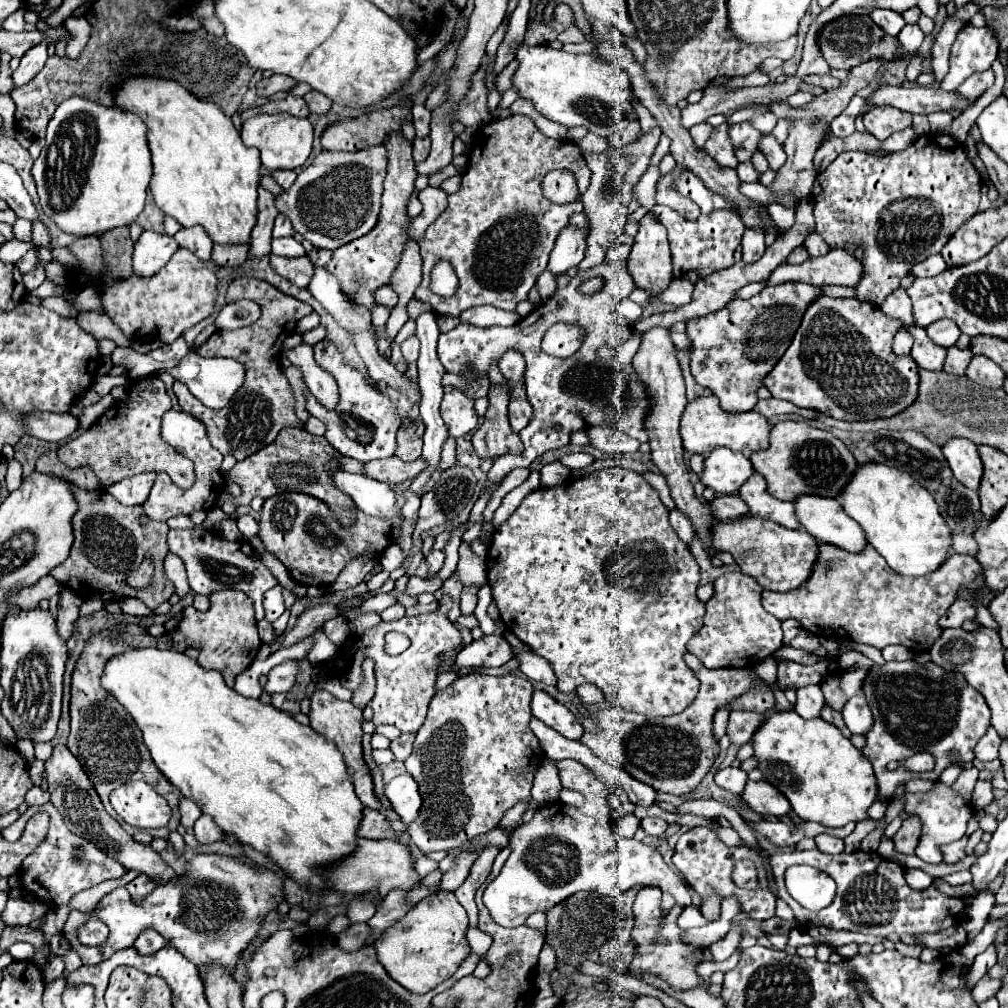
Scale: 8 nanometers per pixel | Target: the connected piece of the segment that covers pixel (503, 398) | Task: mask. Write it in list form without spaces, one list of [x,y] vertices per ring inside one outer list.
[[[489,388],[489,410],[485,412],[483,424],[473,434],[473,450],[479,458],[495,460],[503,454],[520,454],[523,452],[523,443],[519,434],[511,432],[507,420],[507,404],[509,394],[503,388]]]

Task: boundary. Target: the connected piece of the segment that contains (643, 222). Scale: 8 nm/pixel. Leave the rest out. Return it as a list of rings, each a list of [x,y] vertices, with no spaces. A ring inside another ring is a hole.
[[[647,212],[639,220],[639,232],[629,254],[629,272],[639,288],[657,296],[671,282],[671,256],[665,226]]]

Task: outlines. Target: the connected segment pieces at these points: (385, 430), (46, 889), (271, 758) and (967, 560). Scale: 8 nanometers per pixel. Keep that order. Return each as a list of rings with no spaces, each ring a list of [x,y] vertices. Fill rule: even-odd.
[[[325,338],[317,342],[313,350],[315,350],[315,362],[323,370],[333,374],[337,382],[337,390],[339,390],[339,402],[333,410],[327,410],[309,390],[303,392],[309,414],[319,418],[327,426],[325,438],[331,442],[331,446],[337,452],[349,458],[355,458],[359,462],[393,456],[395,446],[397,446],[397,430],[401,426],[401,416],[397,414],[397,402],[391,400],[387,394],[383,394],[373,384],[369,384],[355,366],[347,364],[343,360],[343,354],[331,340]]]
[[[47,802],[43,806],[29,806],[11,826],[3,828],[1,834],[21,834],[25,822],[39,810],[45,810],[49,812],[51,816],[51,824],[49,824],[49,834],[47,838],[41,842],[41,846],[23,860],[23,866],[21,866],[21,886],[27,888],[29,892],[33,894],[39,894],[39,900],[47,906],[67,906],[69,900],[81,892],[81,890],[87,890],[91,886],[97,886],[105,880],[115,880],[115,878],[121,878],[127,874],[127,870],[115,862],[113,858],[109,858],[103,850],[99,850],[95,846],[95,842],[87,840],[87,838],[79,838],[77,834],[71,834],[71,830],[67,830],[67,826],[63,824],[63,818],[61,814],[57,812],[57,808]],[[43,894],[43,896],[41,896]]]
[[[127,648],[123,654],[109,658],[101,686],[139,724],[143,742],[159,772],[185,798],[209,814],[223,832],[235,834],[241,842],[273,858],[295,882],[309,890],[327,888],[315,868],[345,858],[355,850],[355,830],[363,810],[347,776],[343,756],[333,742],[321,738],[311,726],[301,726],[275,706],[237,694],[225,686],[217,670],[205,670],[195,658],[175,650]]]
[[[817,544],[817,560],[807,582],[787,592],[763,592],[763,608],[777,620],[793,618],[807,632],[817,636],[851,638],[883,650],[889,644],[901,644],[913,652],[925,652],[939,638],[937,620],[955,602],[959,586],[981,590],[979,562],[973,556],[953,554],[939,570],[923,578],[907,578],[895,574],[883,556],[867,544],[859,554],[839,550],[839,546]],[[839,590],[839,592],[831,592]]]

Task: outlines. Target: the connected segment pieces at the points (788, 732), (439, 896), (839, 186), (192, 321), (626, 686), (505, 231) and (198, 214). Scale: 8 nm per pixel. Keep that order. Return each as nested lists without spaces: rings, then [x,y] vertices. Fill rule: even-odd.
[[[773,710],[755,730],[751,746],[763,778],[787,796],[799,818],[833,828],[867,818],[867,808],[877,798],[871,762],[831,722],[823,718],[805,720],[795,710]]]
[[[437,890],[423,898],[415,910],[401,918],[395,926],[387,928],[383,938],[375,940],[377,958],[405,990],[427,994],[443,980],[451,978],[463,958],[471,952],[465,940],[467,912],[449,890]]]
[[[947,134],[919,136],[909,148],[901,152],[889,152],[875,156],[869,152],[841,152],[823,172],[817,174],[811,190],[815,230],[821,238],[835,248],[845,248],[855,256],[857,248],[863,248],[863,276],[855,286],[855,298],[879,306],[887,298],[905,274],[911,272],[915,262],[941,252],[951,234],[975,214],[979,208],[981,176],[969,162],[963,144]]]
[[[97,236],[75,238],[69,244],[69,250],[79,260],[79,264],[71,268],[71,274],[75,274],[72,276],[89,280],[87,286],[97,292],[103,312],[123,330],[129,340],[151,338],[155,332],[157,340],[171,344],[185,330],[199,324],[203,318],[209,318],[215,310],[219,268],[213,264],[213,260],[203,262],[201,258],[195,258],[195,254],[191,254],[191,250],[187,248],[179,248],[173,254],[171,262],[151,278],[139,278],[137,274],[133,274],[125,280],[107,276],[109,270],[105,266],[105,254]]]
[[[607,468],[601,472],[593,472],[583,478],[569,478],[567,482],[553,486],[553,488],[539,488],[531,492],[521,506],[509,516],[507,522],[499,526],[493,534],[493,542],[487,550],[487,578],[489,586],[493,588],[493,598],[497,600],[501,620],[505,626],[525,642],[535,654],[543,656],[551,662],[551,668],[557,676],[557,690],[559,692],[575,692],[577,686],[591,682],[599,690],[603,690],[607,704],[639,712],[643,716],[671,716],[683,712],[695,698],[699,690],[699,680],[683,662],[683,654],[687,654],[687,642],[701,630],[705,604],[697,598],[695,590],[699,586],[699,566],[675,530],[669,526],[669,510],[659,500],[659,494],[637,474],[623,468]]]
[[[509,116],[509,118],[503,118],[503,120],[491,120],[491,122],[483,124],[483,126],[479,128],[479,132],[477,132],[477,138],[475,138],[473,150],[471,150],[471,156],[481,156],[481,158],[469,162],[469,168],[465,170],[465,176],[463,176],[463,182],[461,182],[461,190],[449,194],[449,206],[447,206],[447,210],[427,228],[427,232],[425,232],[423,240],[421,240],[421,244],[419,244],[419,246],[421,246],[421,256],[423,256],[423,282],[421,282],[419,288],[415,290],[415,298],[421,300],[421,302],[431,304],[433,312],[439,314],[439,316],[459,316],[463,310],[467,310],[467,308],[471,308],[471,306],[481,306],[481,304],[489,304],[489,306],[495,306],[495,308],[501,308],[501,310],[515,310],[515,304],[517,304],[517,302],[527,300],[527,292],[533,288],[537,276],[547,268],[547,260],[549,260],[549,254],[551,254],[551,250],[553,250],[553,244],[555,244],[559,232],[561,232],[565,226],[569,226],[569,218],[571,218],[573,214],[583,212],[581,200],[575,200],[575,202],[563,204],[563,206],[561,206],[561,204],[549,202],[549,200],[541,194],[541,180],[543,180],[543,176],[545,176],[549,170],[553,170],[553,168],[569,168],[569,170],[575,172],[575,176],[577,176],[577,186],[579,186],[579,192],[581,192],[581,194],[589,188],[589,180],[591,180],[591,170],[587,168],[587,164],[585,164],[585,160],[583,160],[583,156],[581,156],[579,146],[575,146],[573,142],[563,142],[563,140],[559,142],[559,140],[553,140],[553,138],[543,136],[543,134],[537,130],[537,126],[533,124],[533,120],[527,118],[527,116]],[[439,260],[451,262],[451,266],[453,266],[453,270],[455,270],[455,274],[457,274],[457,278],[459,278],[459,288],[457,288],[457,292],[455,292],[453,296],[449,296],[449,298],[443,298],[443,296],[431,292],[431,270],[433,270],[433,266],[435,266]]]
[[[131,78],[119,94],[113,98],[115,108],[137,114],[147,124],[147,142],[153,158],[153,178],[151,192],[157,206],[179,220],[183,226],[203,226],[213,242],[237,244],[249,242],[249,234],[255,226],[257,214],[257,188],[261,180],[259,150],[247,148],[241,142],[233,120],[219,110],[213,102],[203,102],[195,98],[189,90],[183,90],[179,82],[167,82],[161,78]]]

